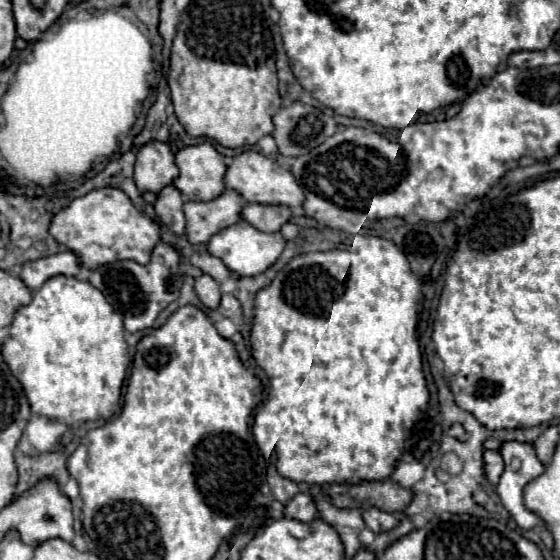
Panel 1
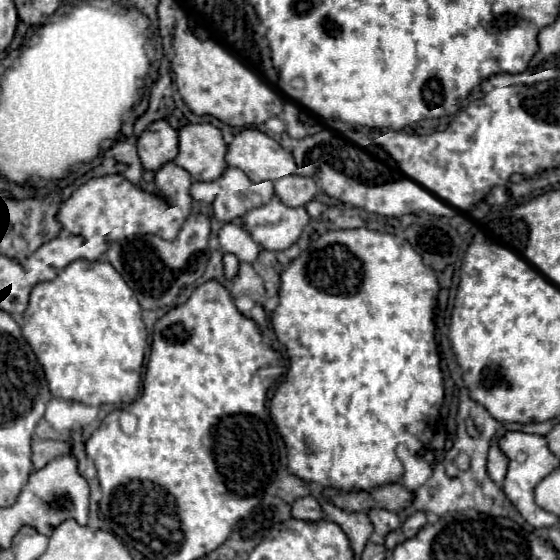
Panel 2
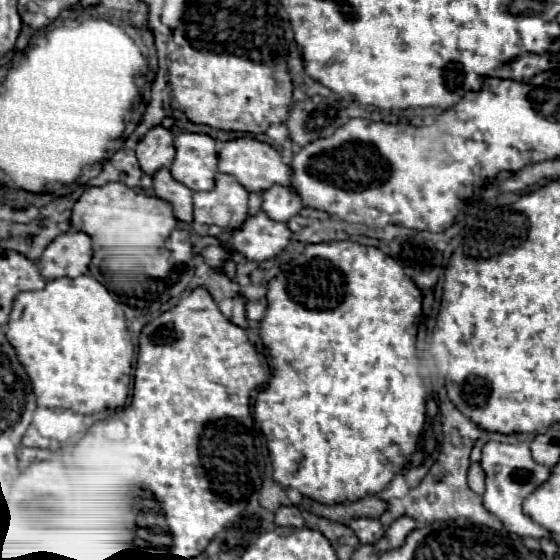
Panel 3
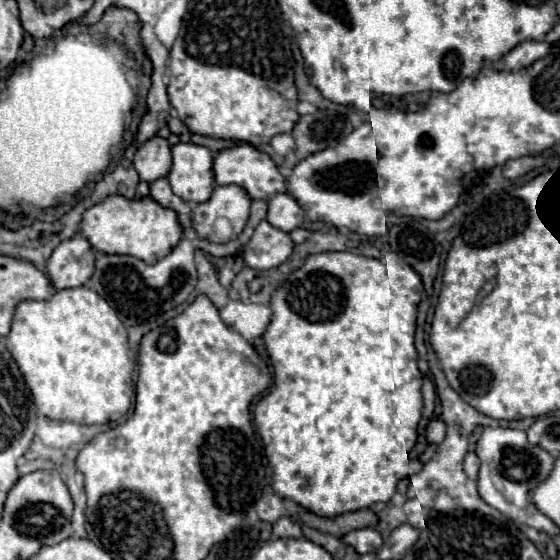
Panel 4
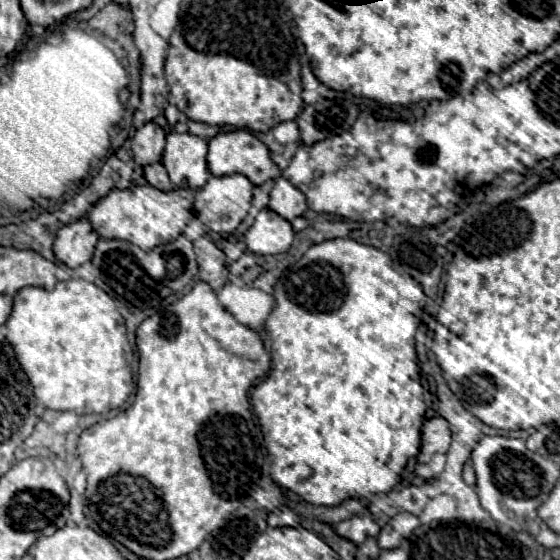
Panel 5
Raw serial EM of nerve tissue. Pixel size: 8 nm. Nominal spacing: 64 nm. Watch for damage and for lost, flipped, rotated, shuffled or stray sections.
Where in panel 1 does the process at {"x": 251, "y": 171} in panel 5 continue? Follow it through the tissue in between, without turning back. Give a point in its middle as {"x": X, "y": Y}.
{"x": 262, "y": 181}

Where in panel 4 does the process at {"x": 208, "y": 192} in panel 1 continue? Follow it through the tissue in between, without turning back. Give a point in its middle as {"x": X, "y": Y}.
{"x": 192, "y": 178}

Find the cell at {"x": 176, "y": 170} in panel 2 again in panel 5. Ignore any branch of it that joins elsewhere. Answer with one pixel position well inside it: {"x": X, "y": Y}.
{"x": 157, "y": 176}

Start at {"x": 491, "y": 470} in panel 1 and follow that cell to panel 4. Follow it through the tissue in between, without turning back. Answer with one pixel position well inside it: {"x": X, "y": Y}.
{"x": 471, "y": 467}

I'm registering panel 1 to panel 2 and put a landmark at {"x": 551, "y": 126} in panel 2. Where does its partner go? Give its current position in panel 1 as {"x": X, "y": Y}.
{"x": 554, "y": 111}

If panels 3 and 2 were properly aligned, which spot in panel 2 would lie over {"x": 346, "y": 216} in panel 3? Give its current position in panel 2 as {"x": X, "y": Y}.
{"x": 362, "y": 204}

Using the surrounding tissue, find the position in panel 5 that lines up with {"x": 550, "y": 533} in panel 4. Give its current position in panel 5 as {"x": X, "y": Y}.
{"x": 551, "y": 544}

